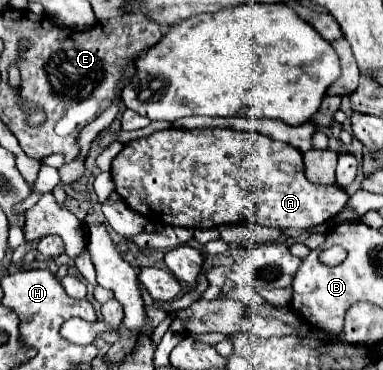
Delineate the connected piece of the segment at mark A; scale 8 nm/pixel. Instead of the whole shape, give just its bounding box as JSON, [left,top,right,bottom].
[112,129,348,229]

